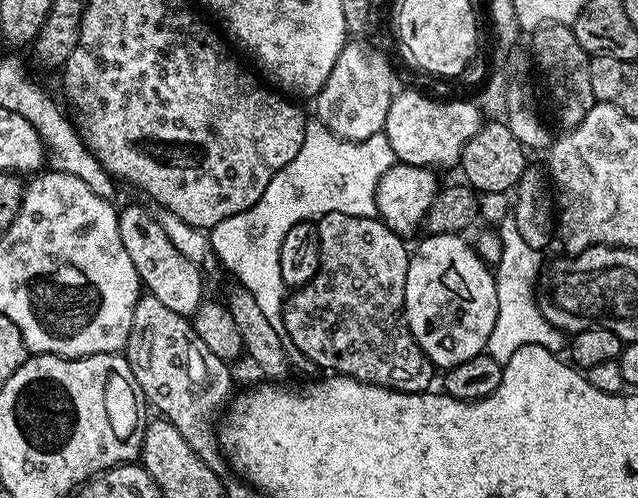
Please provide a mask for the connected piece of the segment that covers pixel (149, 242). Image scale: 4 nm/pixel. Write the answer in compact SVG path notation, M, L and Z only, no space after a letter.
M140 208L119 209L118 234L122 234L122 246L126 246L126 254L130 254L130 262L134 262L134 270L138 270L147 295L158 298L158 302L174 310L174 314L191 318L206 296L204 280L200 277L201 265L180 254L174 242L166 238L159 219Z

